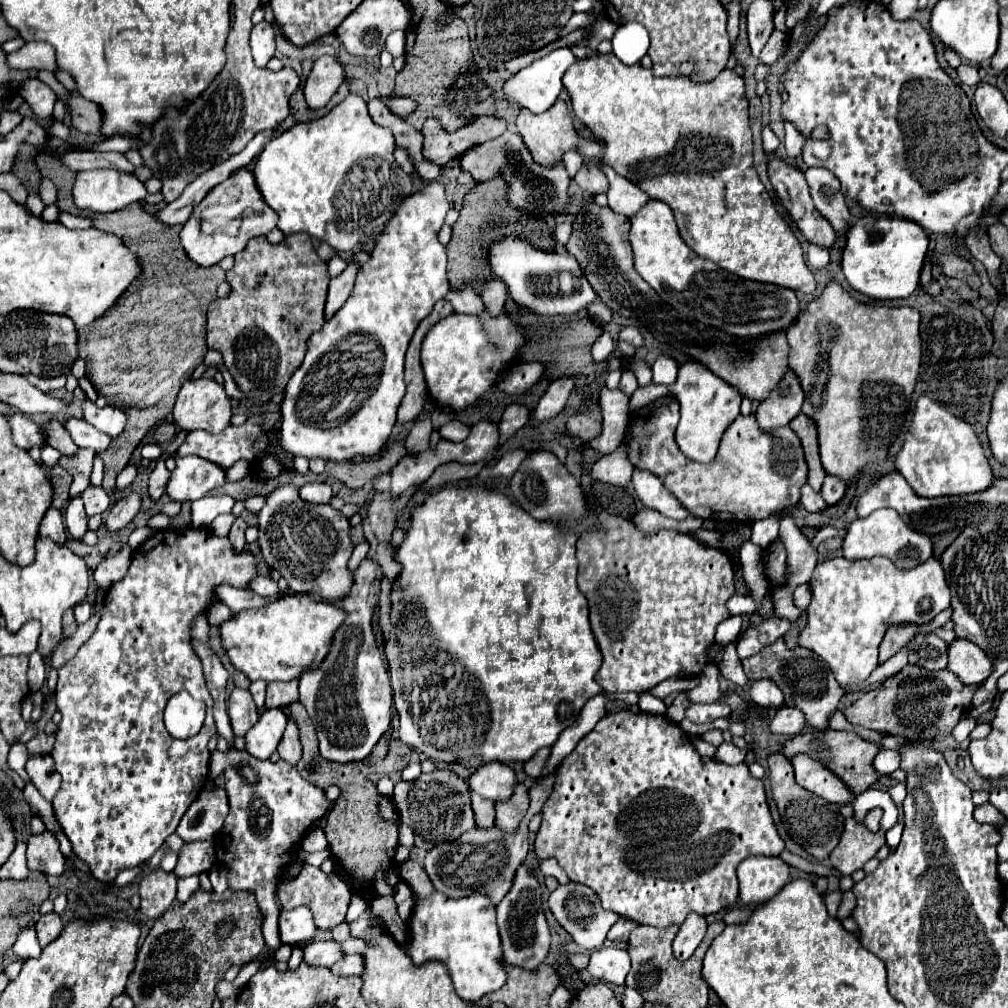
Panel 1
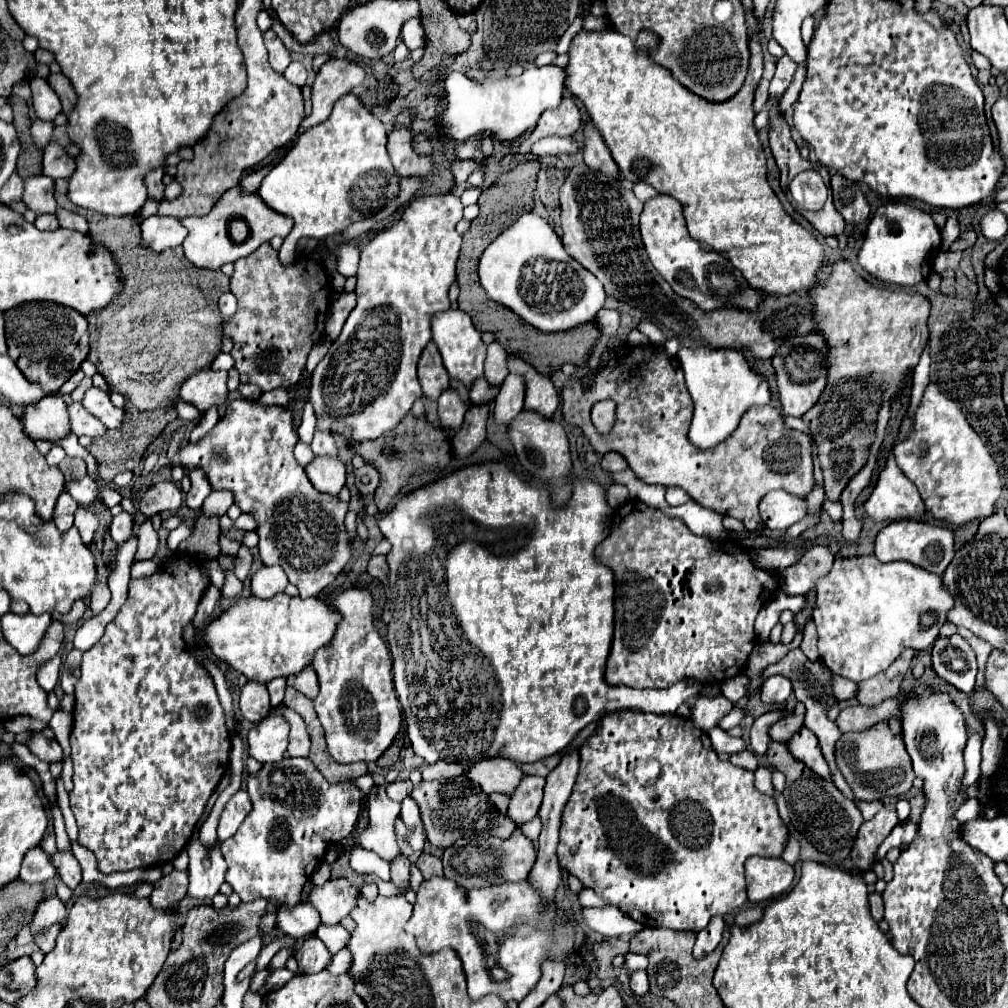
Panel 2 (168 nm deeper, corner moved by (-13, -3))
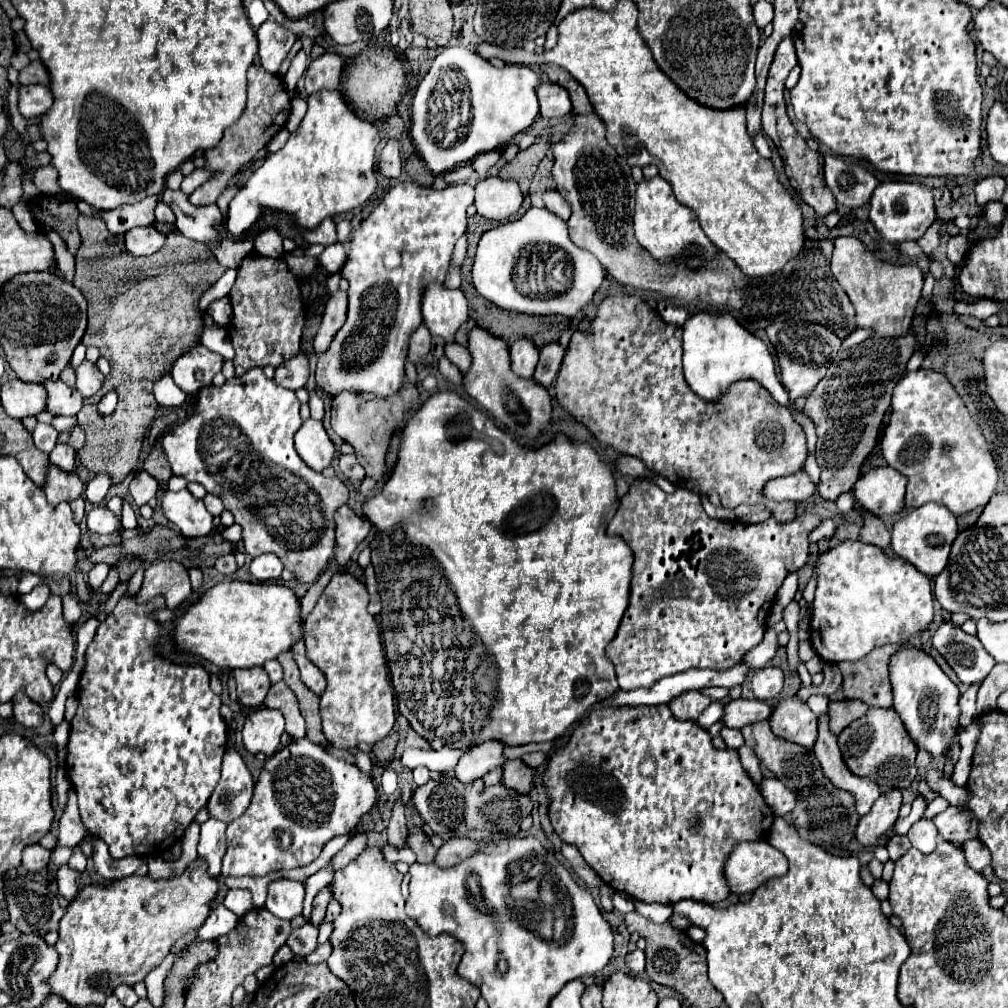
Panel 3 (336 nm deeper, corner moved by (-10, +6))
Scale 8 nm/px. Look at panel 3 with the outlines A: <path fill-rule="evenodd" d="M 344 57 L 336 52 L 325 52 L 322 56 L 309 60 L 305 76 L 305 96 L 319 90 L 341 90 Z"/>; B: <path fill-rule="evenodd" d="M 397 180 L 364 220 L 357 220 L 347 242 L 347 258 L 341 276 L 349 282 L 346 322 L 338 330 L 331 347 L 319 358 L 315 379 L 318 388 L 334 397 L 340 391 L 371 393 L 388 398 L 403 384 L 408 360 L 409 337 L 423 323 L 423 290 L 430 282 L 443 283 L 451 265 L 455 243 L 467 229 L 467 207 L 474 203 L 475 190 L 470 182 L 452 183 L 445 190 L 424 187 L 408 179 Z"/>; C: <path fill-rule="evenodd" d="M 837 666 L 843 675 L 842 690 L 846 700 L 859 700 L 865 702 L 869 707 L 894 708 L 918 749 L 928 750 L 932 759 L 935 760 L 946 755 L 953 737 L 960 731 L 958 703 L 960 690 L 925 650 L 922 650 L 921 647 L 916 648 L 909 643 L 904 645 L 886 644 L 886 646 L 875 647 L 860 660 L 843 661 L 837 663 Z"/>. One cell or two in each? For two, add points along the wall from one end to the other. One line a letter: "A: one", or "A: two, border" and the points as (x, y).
A: one
B: one
C: two, border (900, 645), (890, 656), (888, 662), (892, 707)

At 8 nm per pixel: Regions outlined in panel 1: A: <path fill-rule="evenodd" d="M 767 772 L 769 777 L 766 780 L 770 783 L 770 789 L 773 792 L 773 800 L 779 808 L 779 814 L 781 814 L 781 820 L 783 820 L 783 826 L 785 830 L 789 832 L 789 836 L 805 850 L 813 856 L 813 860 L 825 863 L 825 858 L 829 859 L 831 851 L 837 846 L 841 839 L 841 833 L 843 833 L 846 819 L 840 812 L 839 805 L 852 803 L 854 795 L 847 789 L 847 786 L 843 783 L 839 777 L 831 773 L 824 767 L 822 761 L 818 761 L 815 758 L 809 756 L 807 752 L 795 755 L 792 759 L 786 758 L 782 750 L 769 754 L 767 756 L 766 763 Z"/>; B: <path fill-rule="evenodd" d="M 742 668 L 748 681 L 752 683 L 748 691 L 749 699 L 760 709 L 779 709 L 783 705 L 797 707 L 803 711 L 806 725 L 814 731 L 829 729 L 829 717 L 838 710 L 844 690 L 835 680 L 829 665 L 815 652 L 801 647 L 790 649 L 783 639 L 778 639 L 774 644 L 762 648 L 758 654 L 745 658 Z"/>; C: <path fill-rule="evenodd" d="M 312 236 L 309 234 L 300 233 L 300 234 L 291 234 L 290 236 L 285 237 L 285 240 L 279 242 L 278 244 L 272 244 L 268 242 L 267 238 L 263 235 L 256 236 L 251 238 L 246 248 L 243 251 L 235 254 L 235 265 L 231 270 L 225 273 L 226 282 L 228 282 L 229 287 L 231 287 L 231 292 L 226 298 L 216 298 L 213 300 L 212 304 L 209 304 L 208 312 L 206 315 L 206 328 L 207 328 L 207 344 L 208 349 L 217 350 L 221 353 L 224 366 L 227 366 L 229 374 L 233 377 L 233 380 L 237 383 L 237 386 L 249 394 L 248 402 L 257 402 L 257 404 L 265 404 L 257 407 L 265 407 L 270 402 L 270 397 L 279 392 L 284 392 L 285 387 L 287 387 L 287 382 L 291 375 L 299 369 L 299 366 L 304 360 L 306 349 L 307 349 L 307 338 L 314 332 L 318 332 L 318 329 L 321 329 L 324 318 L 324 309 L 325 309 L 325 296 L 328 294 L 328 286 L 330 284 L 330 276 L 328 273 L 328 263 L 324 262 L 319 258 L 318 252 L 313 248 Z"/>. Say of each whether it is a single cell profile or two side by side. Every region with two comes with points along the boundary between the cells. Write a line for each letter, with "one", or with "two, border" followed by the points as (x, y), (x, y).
A: two, border (790, 759), (794, 779), (800, 785), (838, 805)
B: two, border (752, 683), (757, 678), (770, 678), (782, 693), (784, 704)
C: one

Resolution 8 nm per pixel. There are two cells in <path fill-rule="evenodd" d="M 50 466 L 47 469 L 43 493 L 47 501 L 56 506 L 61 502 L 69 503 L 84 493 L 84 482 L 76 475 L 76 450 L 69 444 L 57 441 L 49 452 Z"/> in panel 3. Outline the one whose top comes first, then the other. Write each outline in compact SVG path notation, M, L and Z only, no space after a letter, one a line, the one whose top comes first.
M57 441L53 450L49 452L50 463L60 466L66 472L76 473L76 450L69 444Z
M50 463L43 484L47 501L56 506L61 502L69 503L84 493L84 482L76 473L66 472L60 466Z

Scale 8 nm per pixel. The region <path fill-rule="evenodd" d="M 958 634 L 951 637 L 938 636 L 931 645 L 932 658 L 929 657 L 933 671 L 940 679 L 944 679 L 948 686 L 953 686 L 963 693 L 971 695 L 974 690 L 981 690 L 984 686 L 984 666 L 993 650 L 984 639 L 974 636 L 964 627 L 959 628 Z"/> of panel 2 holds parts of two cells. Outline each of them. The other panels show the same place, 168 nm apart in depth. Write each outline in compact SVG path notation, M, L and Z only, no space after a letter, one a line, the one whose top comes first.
M964 627L959 628L957 633L960 634L967 643L969 643L972 650L974 650L974 654L977 655L979 672L977 673L975 681L975 690L981 690L984 686L984 666L993 648L989 646L987 641L984 641L984 639L978 636L974 636L974 634L969 630L966 630Z
M960 634L951 637L938 636L931 645L932 658L929 657L933 671L948 686L971 695L975 690L975 681L979 666L977 655L969 643Z

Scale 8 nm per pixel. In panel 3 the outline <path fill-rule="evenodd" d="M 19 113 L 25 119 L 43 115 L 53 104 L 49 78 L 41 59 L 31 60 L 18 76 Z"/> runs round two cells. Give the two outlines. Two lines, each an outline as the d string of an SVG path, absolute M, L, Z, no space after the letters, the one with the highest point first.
M41 59L31 60L25 68L19 71L18 85L44 85L49 87L49 78L46 67Z
M20 85L18 88L19 113L25 119L43 115L53 104L53 94L44 85Z

